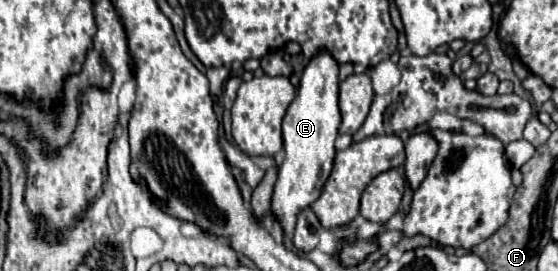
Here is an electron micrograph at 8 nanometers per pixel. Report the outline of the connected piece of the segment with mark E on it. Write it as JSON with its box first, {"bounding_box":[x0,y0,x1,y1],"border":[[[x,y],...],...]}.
{"bounding_box":[271,49,341,233],"border":[[[321,49],[303,69],[297,95],[283,119],[285,161],[273,191],[271,211],[279,219],[285,233],[293,233],[297,213],[309,207],[319,195],[331,173],[335,159],[335,137],[341,123],[339,113],[339,65],[327,49]]]}

